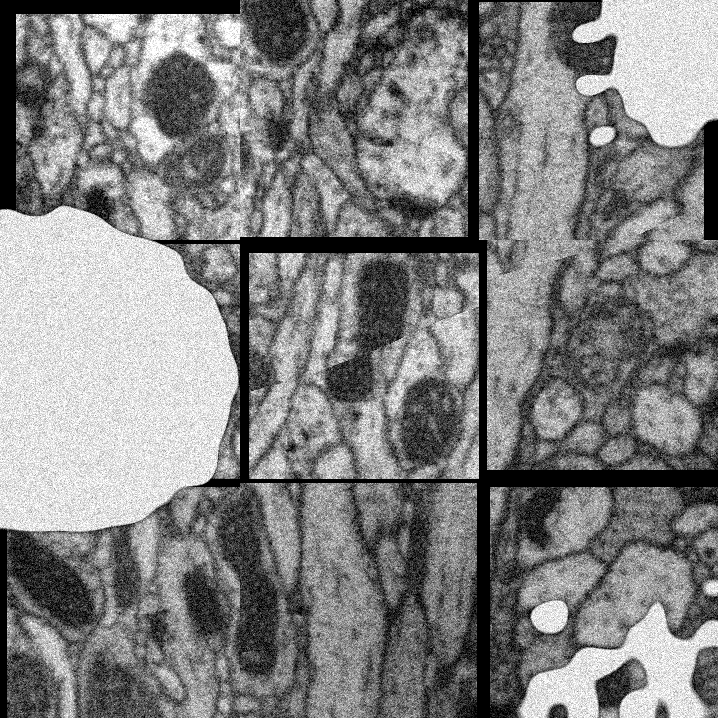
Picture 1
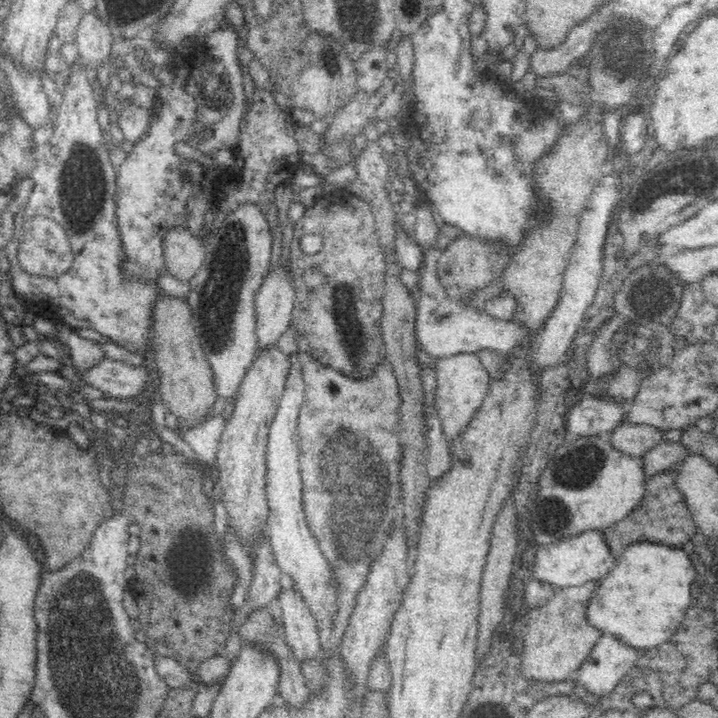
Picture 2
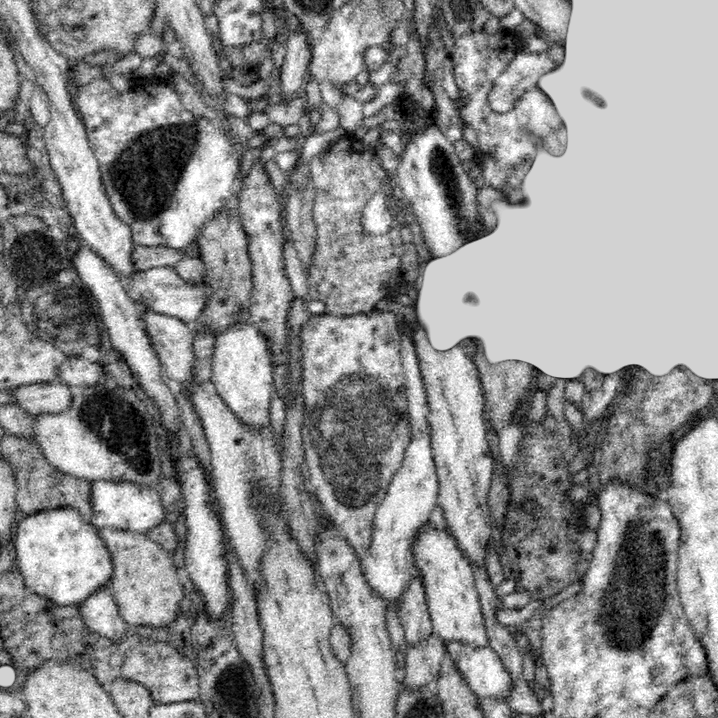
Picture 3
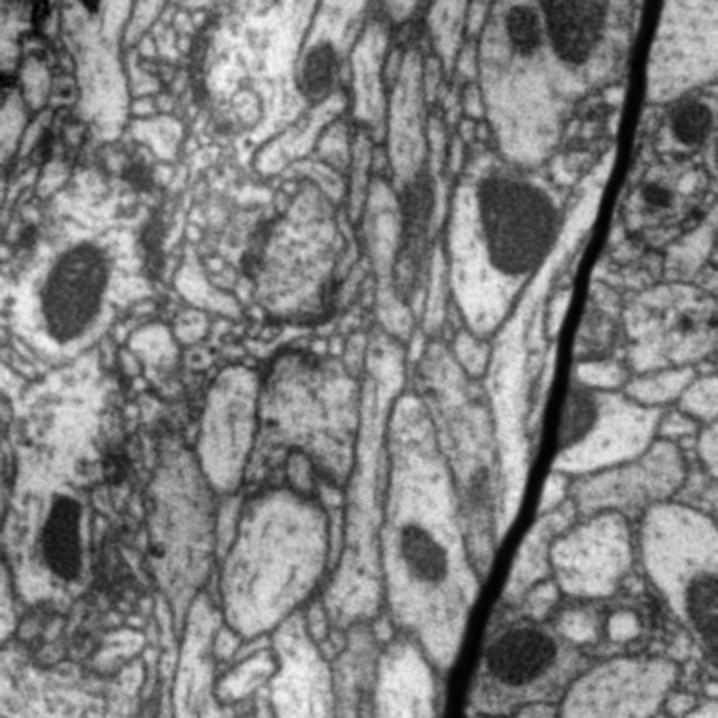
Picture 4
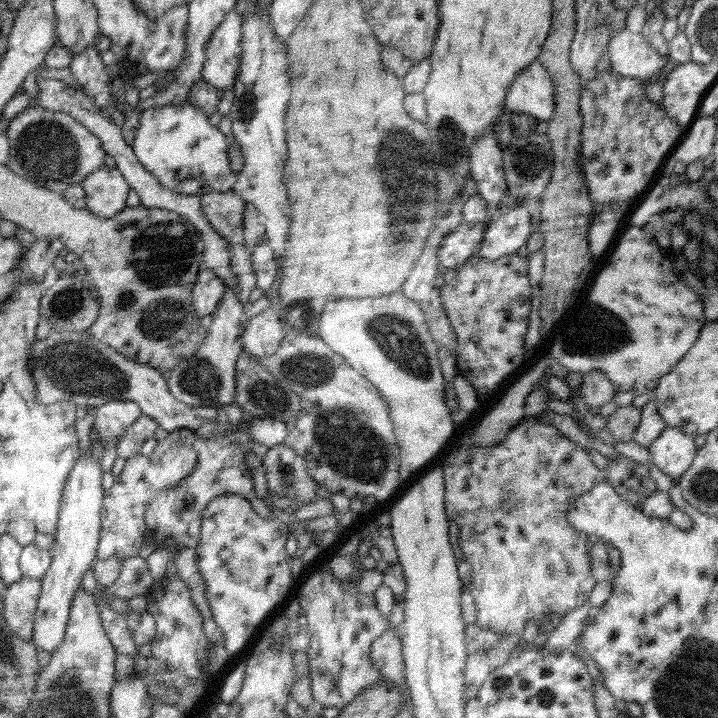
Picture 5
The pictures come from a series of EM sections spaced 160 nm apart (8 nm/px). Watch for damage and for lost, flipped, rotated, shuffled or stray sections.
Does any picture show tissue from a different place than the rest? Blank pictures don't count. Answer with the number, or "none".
5

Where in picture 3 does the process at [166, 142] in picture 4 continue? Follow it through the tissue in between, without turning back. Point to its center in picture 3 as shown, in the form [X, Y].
[525, 71]

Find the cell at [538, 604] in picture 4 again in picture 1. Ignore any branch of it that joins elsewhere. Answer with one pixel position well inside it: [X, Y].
[616, 685]

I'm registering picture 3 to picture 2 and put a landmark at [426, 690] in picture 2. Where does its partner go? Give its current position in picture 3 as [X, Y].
[297, 639]

